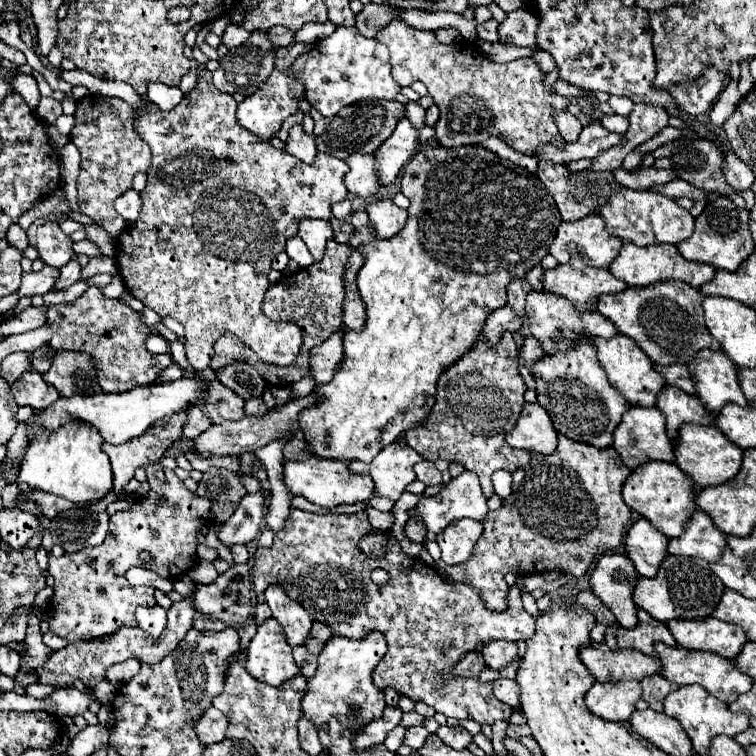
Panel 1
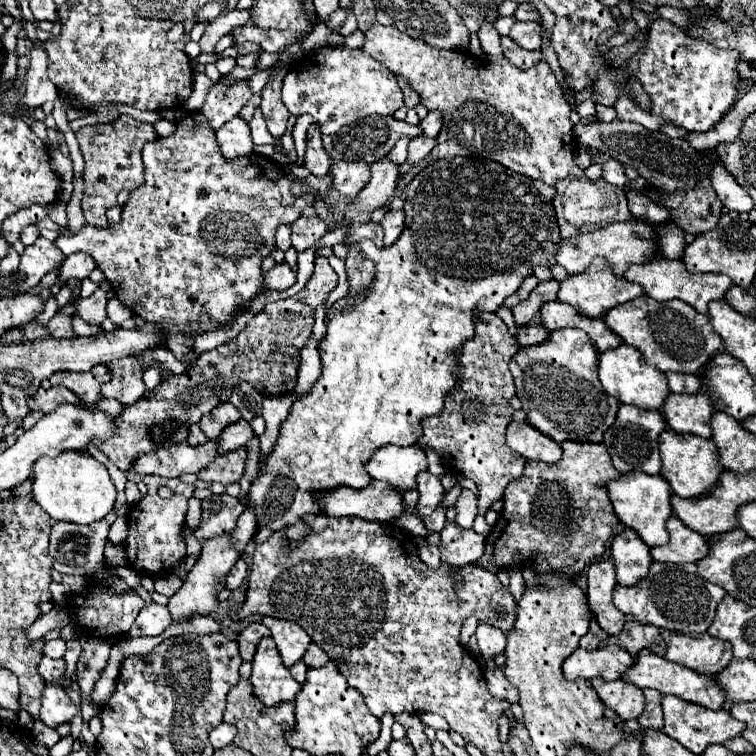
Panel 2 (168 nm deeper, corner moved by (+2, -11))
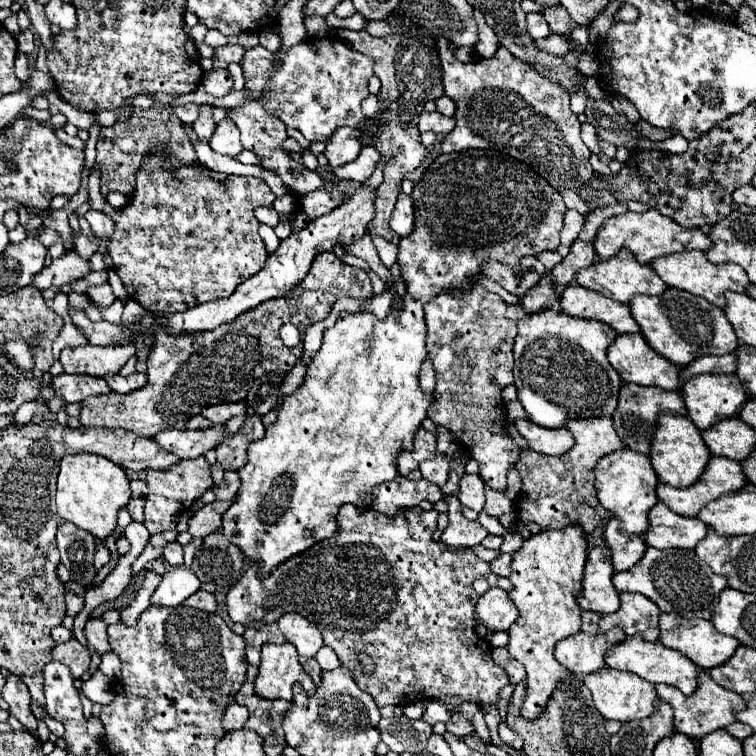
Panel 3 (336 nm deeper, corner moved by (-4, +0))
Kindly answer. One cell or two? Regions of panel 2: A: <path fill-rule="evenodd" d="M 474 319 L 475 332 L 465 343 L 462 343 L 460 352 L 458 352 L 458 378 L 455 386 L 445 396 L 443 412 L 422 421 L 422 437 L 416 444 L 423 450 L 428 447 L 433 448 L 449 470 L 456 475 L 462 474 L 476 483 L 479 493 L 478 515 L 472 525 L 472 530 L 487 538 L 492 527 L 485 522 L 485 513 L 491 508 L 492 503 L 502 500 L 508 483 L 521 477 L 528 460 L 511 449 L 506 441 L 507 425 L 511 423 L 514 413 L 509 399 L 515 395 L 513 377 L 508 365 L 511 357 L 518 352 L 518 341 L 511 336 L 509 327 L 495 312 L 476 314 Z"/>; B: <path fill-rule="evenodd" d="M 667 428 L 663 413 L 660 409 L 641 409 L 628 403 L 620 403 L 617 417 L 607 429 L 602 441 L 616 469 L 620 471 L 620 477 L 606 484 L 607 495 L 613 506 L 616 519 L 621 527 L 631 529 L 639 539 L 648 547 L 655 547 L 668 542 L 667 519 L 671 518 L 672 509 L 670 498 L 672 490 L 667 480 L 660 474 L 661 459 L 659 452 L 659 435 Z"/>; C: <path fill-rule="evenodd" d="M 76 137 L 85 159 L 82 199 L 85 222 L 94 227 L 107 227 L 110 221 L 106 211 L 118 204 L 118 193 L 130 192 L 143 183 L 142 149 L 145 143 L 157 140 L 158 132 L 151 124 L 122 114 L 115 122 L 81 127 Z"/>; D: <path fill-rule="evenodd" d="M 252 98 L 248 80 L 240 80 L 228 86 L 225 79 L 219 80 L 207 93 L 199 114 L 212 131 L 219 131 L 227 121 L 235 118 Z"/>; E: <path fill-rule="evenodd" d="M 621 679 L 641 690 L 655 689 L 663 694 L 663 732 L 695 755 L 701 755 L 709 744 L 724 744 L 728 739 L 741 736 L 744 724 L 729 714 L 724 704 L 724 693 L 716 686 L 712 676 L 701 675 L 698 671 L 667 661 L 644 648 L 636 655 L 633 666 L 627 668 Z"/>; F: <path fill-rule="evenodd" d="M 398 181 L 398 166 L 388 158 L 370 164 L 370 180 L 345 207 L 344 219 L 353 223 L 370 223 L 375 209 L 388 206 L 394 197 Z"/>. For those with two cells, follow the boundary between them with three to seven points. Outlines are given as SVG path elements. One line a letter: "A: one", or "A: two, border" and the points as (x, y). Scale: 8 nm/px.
A: one
B: two, border (620, 474), (629, 470), (659, 474)
C: one
D: one
E: two, border (663, 695), (674, 694), (686, 702), (707, 708), (724, 707)
F: one

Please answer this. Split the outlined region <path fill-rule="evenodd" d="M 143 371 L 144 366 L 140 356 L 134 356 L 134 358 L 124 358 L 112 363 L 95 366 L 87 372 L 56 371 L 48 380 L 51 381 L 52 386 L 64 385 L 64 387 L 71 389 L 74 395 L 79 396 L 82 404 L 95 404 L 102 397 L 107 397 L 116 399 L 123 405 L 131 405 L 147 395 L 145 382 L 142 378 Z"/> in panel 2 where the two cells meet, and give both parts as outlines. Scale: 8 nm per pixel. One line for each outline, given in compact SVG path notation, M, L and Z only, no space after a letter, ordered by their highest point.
M140 356L124 358L108 363L112 374L111 380L100 387L104 398L116 399L123 405L131 405L146 396L146 386L143 381L144 366Z
M101 364L93 367L87 372L56 371L48 379L52 386L64 385L78 395L82 404L95 404L102 399L100 387L111 380L112 374L108 364Z

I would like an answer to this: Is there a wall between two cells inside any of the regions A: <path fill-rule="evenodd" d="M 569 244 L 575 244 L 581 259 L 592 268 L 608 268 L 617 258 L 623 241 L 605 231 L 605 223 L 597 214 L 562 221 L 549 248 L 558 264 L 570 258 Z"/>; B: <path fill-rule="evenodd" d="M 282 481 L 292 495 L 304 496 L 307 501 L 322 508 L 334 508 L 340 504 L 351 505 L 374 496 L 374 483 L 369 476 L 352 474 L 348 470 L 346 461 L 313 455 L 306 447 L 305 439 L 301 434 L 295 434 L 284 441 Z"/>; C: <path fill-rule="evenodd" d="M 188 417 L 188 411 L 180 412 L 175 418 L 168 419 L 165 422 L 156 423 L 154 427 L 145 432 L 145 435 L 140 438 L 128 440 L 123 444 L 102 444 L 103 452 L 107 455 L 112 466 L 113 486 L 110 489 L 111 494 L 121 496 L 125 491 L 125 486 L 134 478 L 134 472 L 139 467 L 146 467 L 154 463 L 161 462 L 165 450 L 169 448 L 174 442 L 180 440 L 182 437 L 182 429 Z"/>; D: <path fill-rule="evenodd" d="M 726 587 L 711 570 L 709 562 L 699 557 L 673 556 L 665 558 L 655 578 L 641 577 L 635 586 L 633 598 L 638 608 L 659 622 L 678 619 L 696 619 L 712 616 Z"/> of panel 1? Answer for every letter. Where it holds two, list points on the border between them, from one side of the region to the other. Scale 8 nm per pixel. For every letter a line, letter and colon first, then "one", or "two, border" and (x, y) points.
A: one
B: one
C: one
D: one

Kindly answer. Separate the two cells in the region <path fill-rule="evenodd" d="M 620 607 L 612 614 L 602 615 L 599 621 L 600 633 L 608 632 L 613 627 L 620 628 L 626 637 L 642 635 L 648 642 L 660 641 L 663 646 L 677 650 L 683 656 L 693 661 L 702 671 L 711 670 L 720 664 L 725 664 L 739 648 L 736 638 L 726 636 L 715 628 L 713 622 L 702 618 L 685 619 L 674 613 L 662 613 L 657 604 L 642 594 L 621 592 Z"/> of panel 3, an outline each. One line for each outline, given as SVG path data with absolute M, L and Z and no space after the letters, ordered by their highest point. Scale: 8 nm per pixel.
M621 592L619 598L619 609L612 614L602 615L599 621L600 633L616 627L620 628L626 637L640 634L648 642L658 642L659 615L662 612L657 604L638 593Z
M674 613L659 615L659 641L663 646L677 650L683 656L693 661L702 671L711 670L720 664L725 664L739 648L736 638L726 636L715 628L713 622L702 618L685 619Z

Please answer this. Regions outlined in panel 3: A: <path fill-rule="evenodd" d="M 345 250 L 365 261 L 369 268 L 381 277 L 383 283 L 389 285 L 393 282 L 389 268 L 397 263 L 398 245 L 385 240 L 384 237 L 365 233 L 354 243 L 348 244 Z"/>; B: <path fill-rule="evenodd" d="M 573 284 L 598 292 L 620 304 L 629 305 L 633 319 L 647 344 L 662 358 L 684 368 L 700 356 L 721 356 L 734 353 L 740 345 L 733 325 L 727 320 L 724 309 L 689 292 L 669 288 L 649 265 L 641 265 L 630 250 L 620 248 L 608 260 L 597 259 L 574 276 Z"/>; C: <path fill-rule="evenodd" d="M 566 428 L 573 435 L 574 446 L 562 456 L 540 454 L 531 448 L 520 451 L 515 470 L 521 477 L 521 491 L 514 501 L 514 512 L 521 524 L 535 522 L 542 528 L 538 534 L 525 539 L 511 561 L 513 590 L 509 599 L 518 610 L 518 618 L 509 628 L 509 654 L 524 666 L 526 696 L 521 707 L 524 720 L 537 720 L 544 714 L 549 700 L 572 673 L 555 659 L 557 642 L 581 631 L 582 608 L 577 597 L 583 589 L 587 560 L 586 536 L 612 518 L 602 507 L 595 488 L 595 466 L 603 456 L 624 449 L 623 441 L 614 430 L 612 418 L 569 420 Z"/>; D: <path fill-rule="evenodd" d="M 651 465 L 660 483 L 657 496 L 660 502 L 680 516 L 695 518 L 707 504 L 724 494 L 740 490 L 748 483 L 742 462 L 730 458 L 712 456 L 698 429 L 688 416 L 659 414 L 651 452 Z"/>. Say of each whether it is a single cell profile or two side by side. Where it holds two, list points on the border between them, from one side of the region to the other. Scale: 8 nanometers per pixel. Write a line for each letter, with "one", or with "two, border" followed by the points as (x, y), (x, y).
A: two, border (372, 236), (371, 239), (378, 257), (388, 268)
B: two, border (668, 287), (657, 295), (637, 293), (628, 302), (629, 304)
C: two, border (542, 529), (558, 529), (574, 523), (580, 527), (585, 537)
D: two, border (712, 456), (700, 473), (700, 476), (690, 485), (674, 487), (663, 482), (660, 483)

